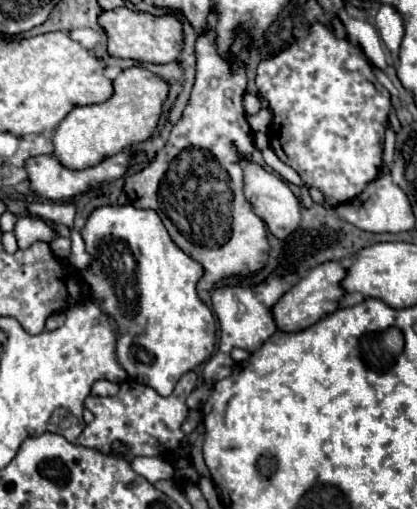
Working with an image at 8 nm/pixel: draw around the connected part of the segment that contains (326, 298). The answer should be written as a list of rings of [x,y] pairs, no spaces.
[[[323,263],[321,267],[315,267],[313,271],[309,271],[301,279],[301,283],[295,283],[271,307],[271,315],[275,319],[277,329],[283,333],[297,333],[297,331],[303,331],[303,329],[311,327],[313,323],[317,323],[323,315],[333,313],[339,305],[339,299],[345,295],[345,291],[341,291],[343,277],[345,277],[345,267],[341,267],[339,263]]]

